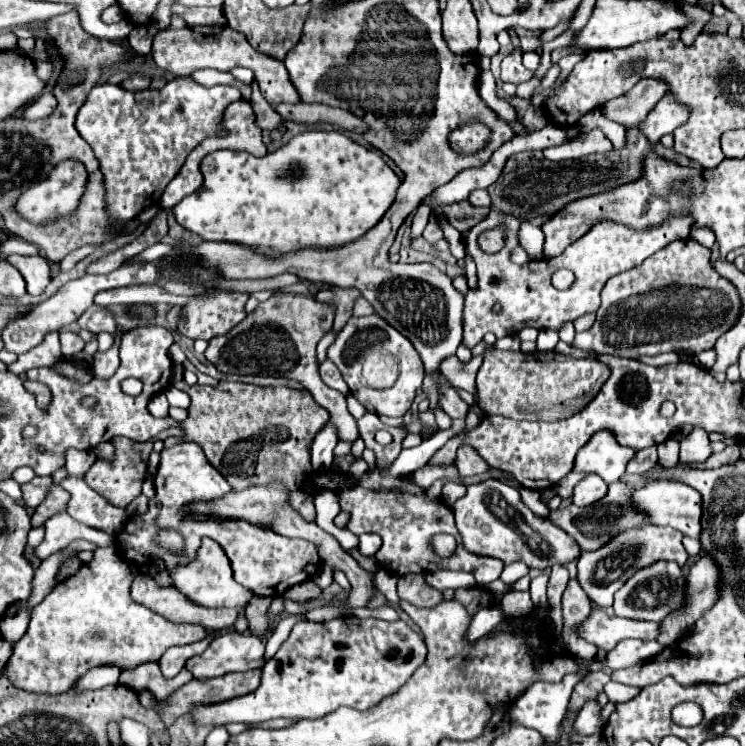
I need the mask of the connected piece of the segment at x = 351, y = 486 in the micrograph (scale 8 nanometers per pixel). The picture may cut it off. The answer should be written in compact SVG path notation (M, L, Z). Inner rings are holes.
M366 412L360 420L357 420L357 427L360 438L364 440L366 448L372 448L376 452L376 470L372 474L364 474L360 478L354 476L344 476L340 472L316 472L310 474L310 490L320 490L320 488L328 488L334 490L340 498L342 510L348 510L352 514L350 522L348 522L348 530L354 534L362 534L362 532L376 532L382 536L382 550L380 550L380 566L404 576L408 572L434 572L434 570L458 570L458 572L470 572L478 584L486 584L492 580L498 580L504 564L488 558L488 556L474 556L472 552L464 550L460 544L456 546L454 554L450 556L450 562L444 562L445 558L441 558L434 552L430 545L432 536L436 534L452 534L456 538L456 542L460 540L460 534L456 530L454 524L454 514L448 506L444 506L442 500L428 500L426 492L422 488L418 488L416 484L410 484L410 476L404 478L388 478L382 476L380 470L390 464L392 460L398 458L402 446L402 438L406 436L406 430L400 430L398 427L388 426L388 432L392 434L392 442L388 446L382 446L375 440L375 434L378 430L384 430L386 426L378 420L376 414Z

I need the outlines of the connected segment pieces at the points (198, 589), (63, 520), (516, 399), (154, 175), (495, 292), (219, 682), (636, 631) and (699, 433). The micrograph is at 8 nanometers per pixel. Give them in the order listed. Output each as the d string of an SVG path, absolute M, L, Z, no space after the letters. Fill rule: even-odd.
M202 538L200 550L196 552L194 560L188 564L176 564L174 568L166 570L172 586L186 594L186 598L190 598L190 602L194 602L196 606L206 606L206 608L234 608L234 606L246 606L252 598L250 590L246 590L244 586L240 586L238 582L234 582L234 574L232 574L232 566L230 560L226 558L222 546L218 546L218 542L214 542L212 538Z
M68 514L52 516L44 524L44 530L46 530L44 542L34 550L34 554L40 560L46 560L50 554L62 550L64 546L68 546L76 538L90 540L98 546L112 546L114 544L114 536L110 536L106 532L98 532L98 530L70 518Z
M492 350L484 354L484 364L478 370L476 386L478 386L478 406L484 414L500 414L512 420L560 420L580 412L594 396L600 392L602 384L608 380L610 368L596 358L576 360L572 356L564 356L558 352L500 352Z
M174 78L162 90L142 90L142 92L128 92L114 84L98 84L90 90L86 102L78 110L76 116L76 130L80 136L92 146L106 184L106 202L110 210L110 218L116 222L126 222L136 218L144 208L158 206L164 188L170 180L180 172L186 154L198 146L206 136L222 136L224 130L224 110L228 104L240 100L242 94L236 86L212 86L204 88L190 78Z
M490 210L490 214L478 222L466 238L466 250L472 254L476 268L478 268L478 284L476 288L468 288L466 292L466 306L464 306L464 340L462 344L466 348L474 348L486 332L492 332L494 336L508 336L524 326L534 326L538 330L550 328L560 330L566 322L574 322L576 318L596 312L600 306L600 290L606 284L608 278L626 272L634 268L636 264L642 264L648 256L654 252L666 248L674 240L688 238L690 234L690 218L678 216L662 226L650 228L646 232L634 232L618 222L598 222L592 226L588 234L584 234L580 240L572 242L558 258L548 260L530 260L524 266L510 262L510 250L516 246L516 230L520 228L520 222L512 216L504 216L498 210ZM496 226L504 228L504 248L494 254L482 252L478 246L478 236L486 230L492 230ZM560 268L568 268L574 272L576 280L566 290L556 290L550 282L552 274ZM494 302L502 304L502 312L494 314L492 306Z
M248 670L224 674L222 678L210 678L206 682L190 680L170 698L170 704L164 706L162 720L170 726L178 716L189 713L198 705L226 702L226 698L250 694L250 690L260 686L260 674L260 670Z
M594 608L590 618L580 626L580 636L588 642L594 642L598 648L610 652L620 640L656 640L660 634L656 622L628 620L628 618L608 618L604 610Z
M694 428L684 440L680 440L680 460L682 462L700 462L712 454L708 432Z

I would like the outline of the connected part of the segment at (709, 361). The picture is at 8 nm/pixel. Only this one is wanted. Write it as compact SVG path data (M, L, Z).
M714 349L703 351L695 356L695 362L703 369L711 369L716 362L716 352Z

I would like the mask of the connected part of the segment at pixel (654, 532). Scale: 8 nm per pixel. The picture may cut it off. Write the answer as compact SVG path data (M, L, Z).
M644 526L640 530L626 530L614 540L610 540L606 546L594 552L582 552L578 558L578 582L582 590L588 594L588 598L602 608L612 606L614 602L614 592L642 566L648 566L656 560L676 560L680 566L686 564L688 552L682 544L682 532L664 528L664 526Z

